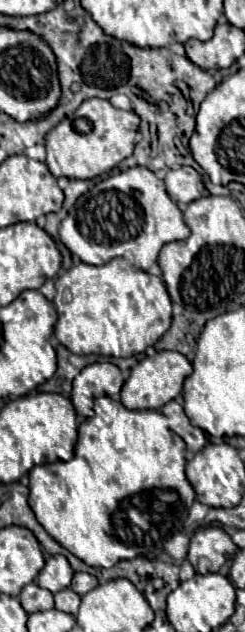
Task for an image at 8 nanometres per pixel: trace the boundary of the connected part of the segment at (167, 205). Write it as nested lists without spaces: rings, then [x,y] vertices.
[[[131,167],[127,171],[121,171],[117,175],[111,175],[99,181],[93,189],[89,189],[77,199],[77,205],[73,207],[73,211],[65,217],[65,221],[59,227],[59,239],[83,263],[105,265],[107,261],[115,257],[125,257],[131,265],[143,271],[147,271],[157,261],[159,249],[163,245],[171,241],[183,241],[185,237],[189,237],[189,227],[183,223],[183,213],[169,199],[163,181],[157,179],[157,175],[149,171],[147,167]]]

